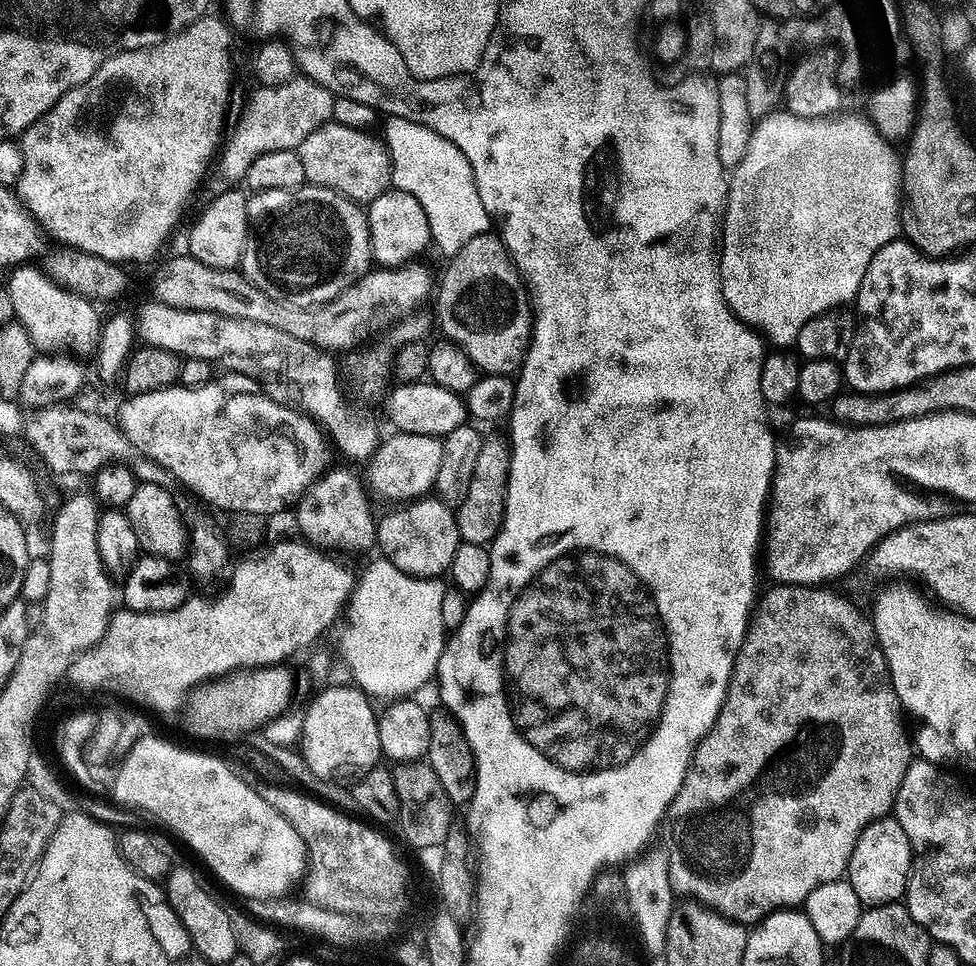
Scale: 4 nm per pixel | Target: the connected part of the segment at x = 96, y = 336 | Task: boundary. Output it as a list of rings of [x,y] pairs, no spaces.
[[[31,263],[13,267],[7,273],[6,287],[14,306],[14,317],[30,334],[32,345],[41,353],[67,350],[77,357],[95,353],[100,345],[102,315],[95,303],[53,280],[44,268],[32,268]]]

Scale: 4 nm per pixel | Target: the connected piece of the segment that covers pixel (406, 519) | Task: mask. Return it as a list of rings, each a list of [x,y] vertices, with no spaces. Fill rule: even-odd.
[[[432,494],[409,499],[399,506],[381,515],[376,525],[376,544],[384,551],[383,559],[411,576],[443,577],[454,562],[454,550],[462,543],[455,511]]]

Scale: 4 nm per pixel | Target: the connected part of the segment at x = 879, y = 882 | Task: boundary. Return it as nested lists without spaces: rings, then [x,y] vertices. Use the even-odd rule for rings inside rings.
[[[894,818],[872,820],[858,834],[858,842],[854,842],[854,854],[850,854],[850,862],[846,879],[854,886],[854,894],[865,905],[875,906],[899,901],[908,891],[908,875],[912,869],[912,847],[906,838],[906,830]]]

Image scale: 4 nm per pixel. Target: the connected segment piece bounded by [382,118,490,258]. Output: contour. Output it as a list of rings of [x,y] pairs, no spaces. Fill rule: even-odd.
[[[390,118],[384,123],[382,140],[392,157],[392,183],[406,194],[414,194],[422,210],[426,210],[426,222],[430,222],[435,248],[450,258],[462,251],[470,238],[478,238],[478,234],[489,231],[486,206],[482,206],[482,198],[478,198],[474,170],[470,170],[466,154],[442,138],[442,134],[434,134],[434,130],[418,122]]]

